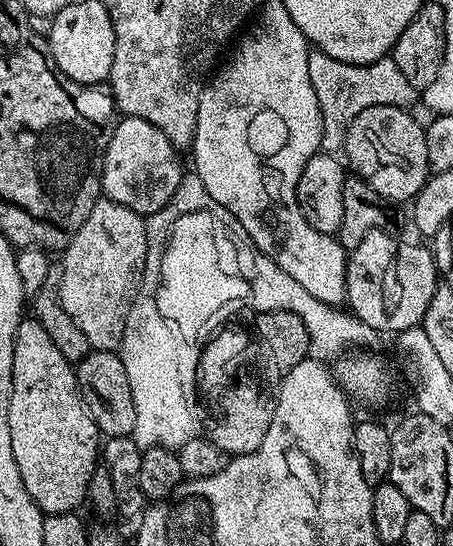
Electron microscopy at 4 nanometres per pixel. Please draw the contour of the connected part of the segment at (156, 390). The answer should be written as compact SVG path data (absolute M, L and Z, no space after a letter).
M145 303L132 304L118 352L134 395L136 418L131 438L141 451L148 448L178 451L202 433L202 420L192 413L192 393L198 385L188 385L188 373L180 373L180 369L184 369L180 357L168 357L168 349L164 349L164 341L168 339L169 336L163 334L161 318L153 308Z

